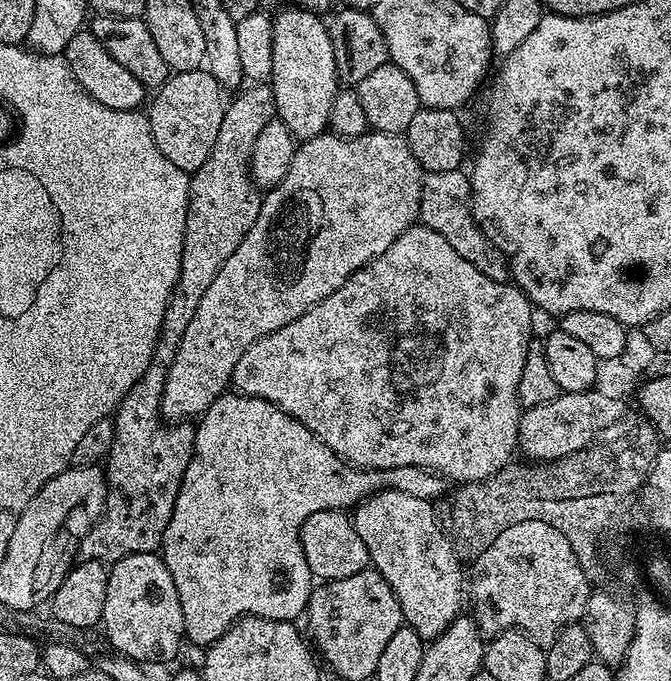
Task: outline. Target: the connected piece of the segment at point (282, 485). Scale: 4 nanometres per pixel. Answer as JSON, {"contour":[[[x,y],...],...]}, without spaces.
{"contour":[[[229,390],[223,396],[219,396],[210,407],[205,410],[199,417],[198,423],[195,425],[196,441],[194,442],[194,450],[190,458],[190,466],[186,466],[186,474],[182,478],[182,486],[178,490],[178,502],[174,502],[174,514],[170,514],[170,522],[166,526],[166,534],[164,535],[164,543],[162,545],[162,559],[166,567],[170,570],[170,578],[174,578],[174,586],[178,590],[178,602],[182,602],[182,622],[184,623],[184,635],[187,643],[201,644],[207,646],[220,638],[229,626],[241,620],[244,616],[261,616],[262,618],[270,618],[271,620],[290,620],[295,621],[296,616],[303,617],[305,615],[308,599],[314,587],[314,577],[310,566],[306,566],[306,554],[302,554],[302,542],[300,541],[300,531],[302,530],[302,522],[306,522],[306,518],[310,518],[310,514],[318,514],[318,510],[352,510],[361,500],[365,500],[368,496],[373,496],[375,492],[383,492],[385,488],[390,490],[402,490],[406,494],[412,495],[414,498],[422,498],[433,502],[439,501],[445,495],[446,485],[445,477],[439,472],[431,472],[429,468],[419,468],[418,466],[394,466],[393,468],[355,468],[349,464],[347,460],[342,459],[338,454],[334,454],[334,450],[330,450],[330,446],[326,446],[326,442],[319,440],[306,426],[302,426],[302,422],[298,422],[290,414],[286,414],[278,406],[274,406],[270,402],[266,402],[257,396],[245,396],[235,390]]]}

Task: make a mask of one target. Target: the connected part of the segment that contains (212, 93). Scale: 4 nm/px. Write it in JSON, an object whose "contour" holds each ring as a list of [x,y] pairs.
{"contour":[[[203,67],[172,72],[168,81],[155,89],[153,96],[156,97],[152,105],[151,100],[147,105],[146,115],[158,150],[162,150],[162,154],[166,154],[166,158],[170,158],[178,170],[189,174],[196,172],[198,166],[210,158],[214,142],[218,142],[218,129],[222,126],[226,107],[226,96],[220,83]]]}

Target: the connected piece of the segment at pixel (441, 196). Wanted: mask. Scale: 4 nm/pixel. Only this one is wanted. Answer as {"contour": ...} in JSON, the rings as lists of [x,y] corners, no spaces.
{"contour":[[[455,168],[424,172],[418,220],[430,230],[442,234],[442,238],[446,238],[446,242],[450,242],[450,246],[454,246],[454,250],[458,250],[458,254],[470,262],[470,266],[478,266],[486,278],[503,281],[509,279],[510,264],[505,253],[489,240],[483,228],[472,217],[472,182],[467,171]]]}

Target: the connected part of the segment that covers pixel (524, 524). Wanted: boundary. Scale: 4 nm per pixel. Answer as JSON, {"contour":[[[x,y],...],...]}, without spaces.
{"contour":[[[541,520],[518,521],[512,526],[506,526],[506,530],[502,530],[502,534],[498,534],[498,538],[494,538],[494,542],[490,542],[490,546],[486,546],[486,550],[482,550],[482,554],[471,561],[470,612],[485,637],[519,630],[531,636],[535,644],[546,650],[567,624],[583,621],[590,591],[588,576],[589,573],[578,562],[578,554],[574,554],[570,538],[566,538],[562,530]]]}

